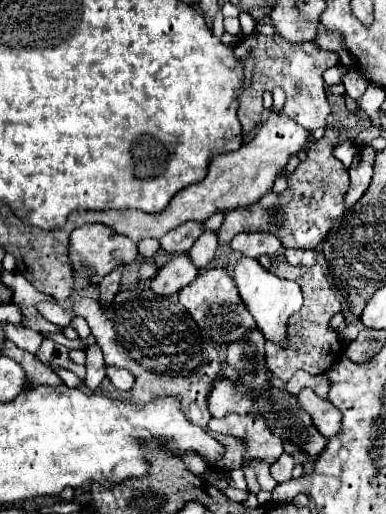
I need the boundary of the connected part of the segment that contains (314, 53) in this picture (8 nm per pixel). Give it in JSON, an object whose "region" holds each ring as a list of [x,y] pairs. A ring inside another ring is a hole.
{"region":[[[252,35],[248,37],[248,41],[236,47],[236,53],[244,65],[244,89],[240,93],[240,107],[238,107],[238,119],[242,123],[244,135],[252,133],[258,127],[260,117],[262,117],[262,93],[272,91],[274,87],[284,89],[286,93],[284,113],[290,119],[294,119],[298,125],[302,125],[308,131],[326,127],[330,105],[324,93],[322,73],[328,67],[334,67],[338,63],[336,53],[320,49],[314,41],[290,43],[290,41],[284,41],[280,35],[272,35],[272,37]]]}

